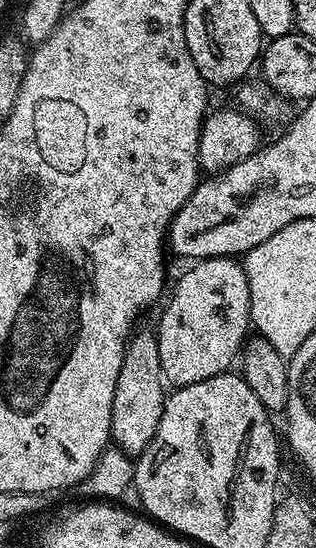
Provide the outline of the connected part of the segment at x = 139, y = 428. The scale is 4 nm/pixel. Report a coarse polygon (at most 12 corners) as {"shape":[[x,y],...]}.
{"shape":[[159,337],[127,340],[113,389],[111,439],[143,454],[161,425]]}

